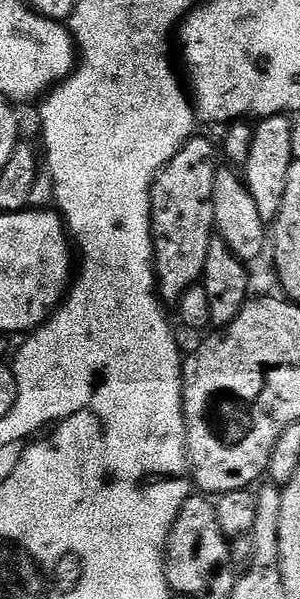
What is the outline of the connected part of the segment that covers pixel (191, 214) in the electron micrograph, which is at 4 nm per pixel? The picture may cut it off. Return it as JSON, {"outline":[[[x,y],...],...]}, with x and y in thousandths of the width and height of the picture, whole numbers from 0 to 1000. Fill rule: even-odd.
{"outline":[[[660,224],[540,282],[540,292],[527,295],[503,322],[513,434],[543,503],[603,503],[617,487],[670,469],[693,411],[720,394],[713,322],[703,314],[700,240],[673,224]]]}

